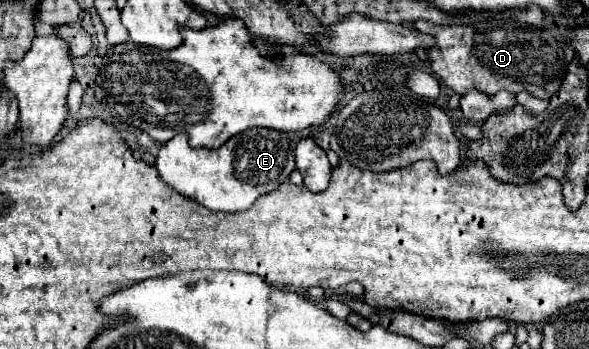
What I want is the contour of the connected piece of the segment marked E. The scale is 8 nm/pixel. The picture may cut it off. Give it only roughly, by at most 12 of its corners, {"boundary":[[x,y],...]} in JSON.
{"boundary":[[248,129],[218,149],[178,133],[156,169],[212,211],[244,211],[294,169],[288,137]]}

